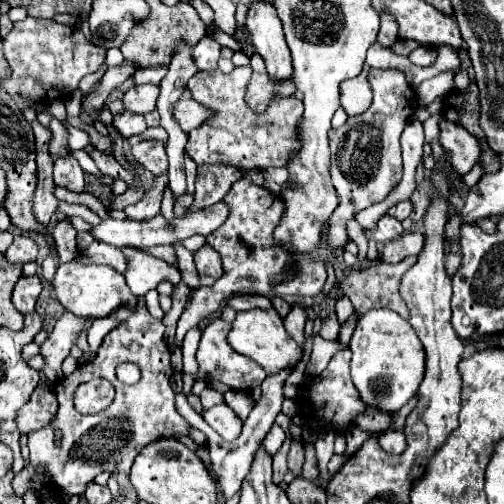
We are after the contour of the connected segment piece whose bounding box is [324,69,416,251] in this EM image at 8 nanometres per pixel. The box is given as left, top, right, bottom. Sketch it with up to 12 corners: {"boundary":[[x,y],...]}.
{"boundary":[[370,69],[374,103],[328,133],[340,205],[346,221],[402,179],[400,135],[416,95],[402,71]]}

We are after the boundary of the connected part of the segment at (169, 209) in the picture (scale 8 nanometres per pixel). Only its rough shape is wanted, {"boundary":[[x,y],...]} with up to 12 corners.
{"boundary":[[166,187],[161,201],[160,213],[170,220],[174,214],[172,191]]}

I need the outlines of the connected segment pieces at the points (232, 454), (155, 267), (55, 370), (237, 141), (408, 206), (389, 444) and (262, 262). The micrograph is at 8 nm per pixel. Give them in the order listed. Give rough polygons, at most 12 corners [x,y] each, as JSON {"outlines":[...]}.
{"outlines":[[[290,371],[266,377],[262,397],[226,443],[176,393],[176,409],[208,437],[214,475],[230,499],[280,413]],[[138,251],[128,255],[126,283],[134,295],[146,295],[162,279],[172,285],[180,271]],[[70,311],[42,343],[40,373],[54,383],[62,377],[78,333],[88,327]],[[250,65],[200,71],[192,99],[218,111],[188,133],[196,165],[286,167],[300,151],[296,97],[256,115]],[[400,201],[388,209],[388,215],[398,221],[410,215],[412,203]],[[386,431],[378,443],[388,455],[400,455],[406,447],[402,431]],[[238,179],[206,237],[224,275],[192,295],[174,345],[232,293],[318,297],[324,255],[274,241],[284,199]]]}

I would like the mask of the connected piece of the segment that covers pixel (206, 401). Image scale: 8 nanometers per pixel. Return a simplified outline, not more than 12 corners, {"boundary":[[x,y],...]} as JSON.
{"boundary":[[204,389],[200,401],[204,409],[224,403],[224,395]]}

